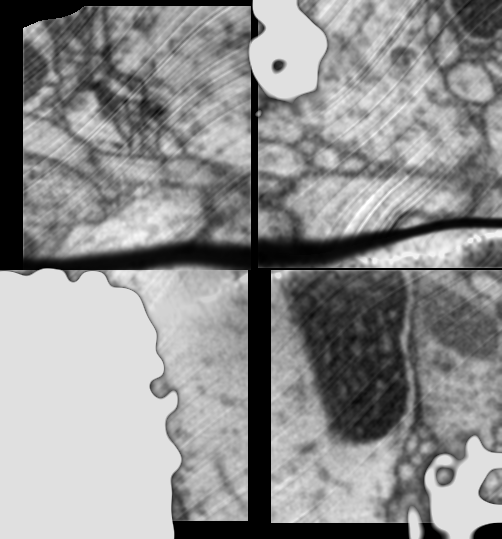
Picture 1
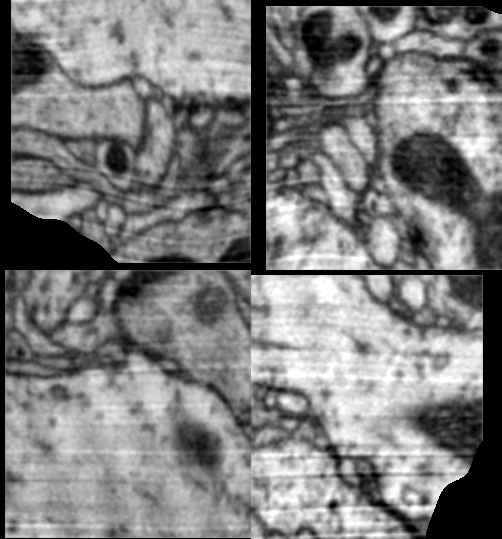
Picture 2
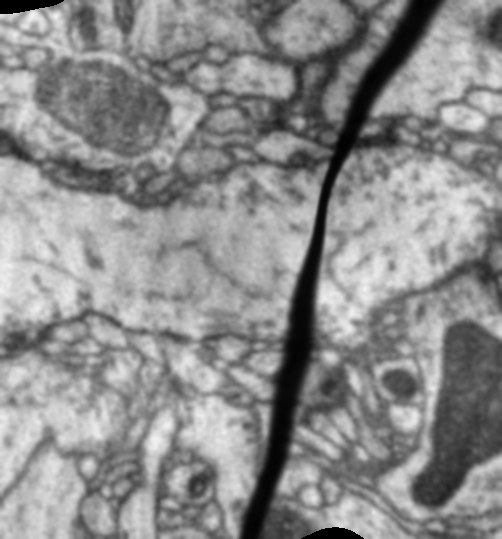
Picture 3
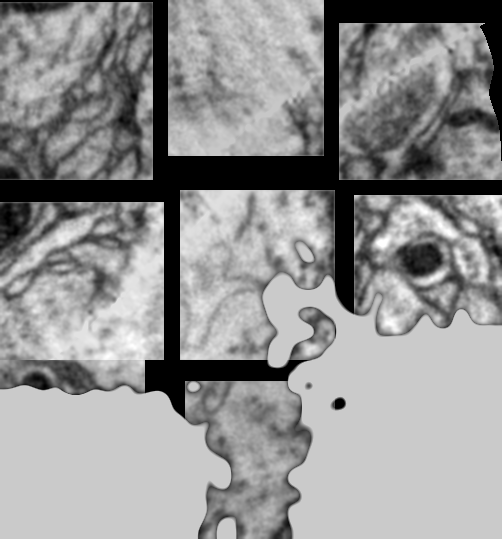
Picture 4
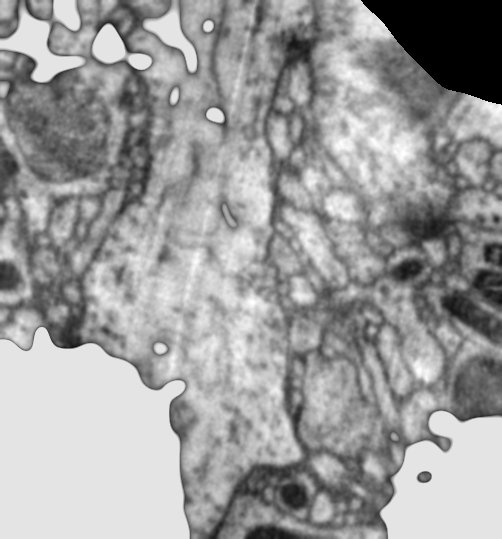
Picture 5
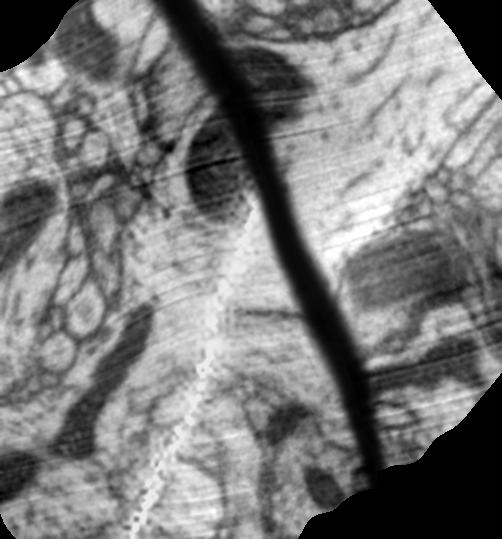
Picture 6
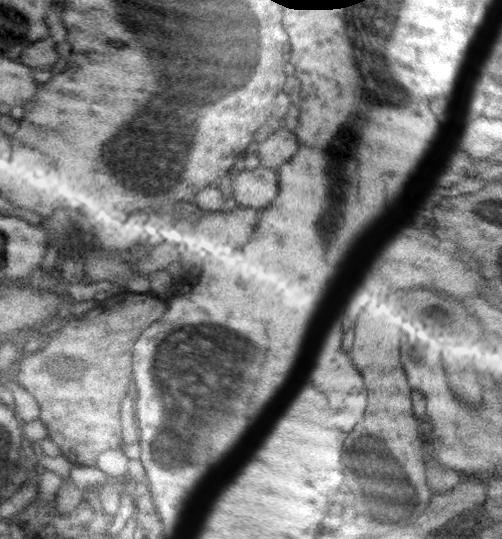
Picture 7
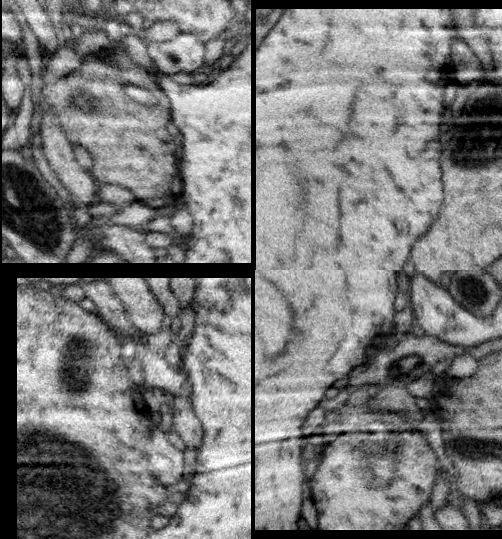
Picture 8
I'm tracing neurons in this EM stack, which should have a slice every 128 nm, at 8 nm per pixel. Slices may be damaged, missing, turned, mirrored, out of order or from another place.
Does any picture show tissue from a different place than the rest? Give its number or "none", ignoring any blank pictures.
none

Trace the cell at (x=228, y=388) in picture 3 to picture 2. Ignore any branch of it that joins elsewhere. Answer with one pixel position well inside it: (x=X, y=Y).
(x=353, y=166)

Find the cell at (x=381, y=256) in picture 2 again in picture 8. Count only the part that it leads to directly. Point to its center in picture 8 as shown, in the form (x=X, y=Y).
(x=156, y=372)

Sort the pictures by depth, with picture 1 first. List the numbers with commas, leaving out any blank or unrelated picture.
1, 6, 7, 2, 8, 4, 5, 3

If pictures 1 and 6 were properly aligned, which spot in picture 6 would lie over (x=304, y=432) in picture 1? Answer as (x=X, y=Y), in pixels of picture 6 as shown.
(x=334, y=131)

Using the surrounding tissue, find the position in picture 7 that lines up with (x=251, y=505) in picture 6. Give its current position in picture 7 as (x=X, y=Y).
(x=474, y=148)

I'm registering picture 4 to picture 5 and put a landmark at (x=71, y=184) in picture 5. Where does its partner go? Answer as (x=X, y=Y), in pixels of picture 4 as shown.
(x=357, y=158)

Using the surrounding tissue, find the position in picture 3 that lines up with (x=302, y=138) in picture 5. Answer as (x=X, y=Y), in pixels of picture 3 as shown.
(x=115, y=360)

